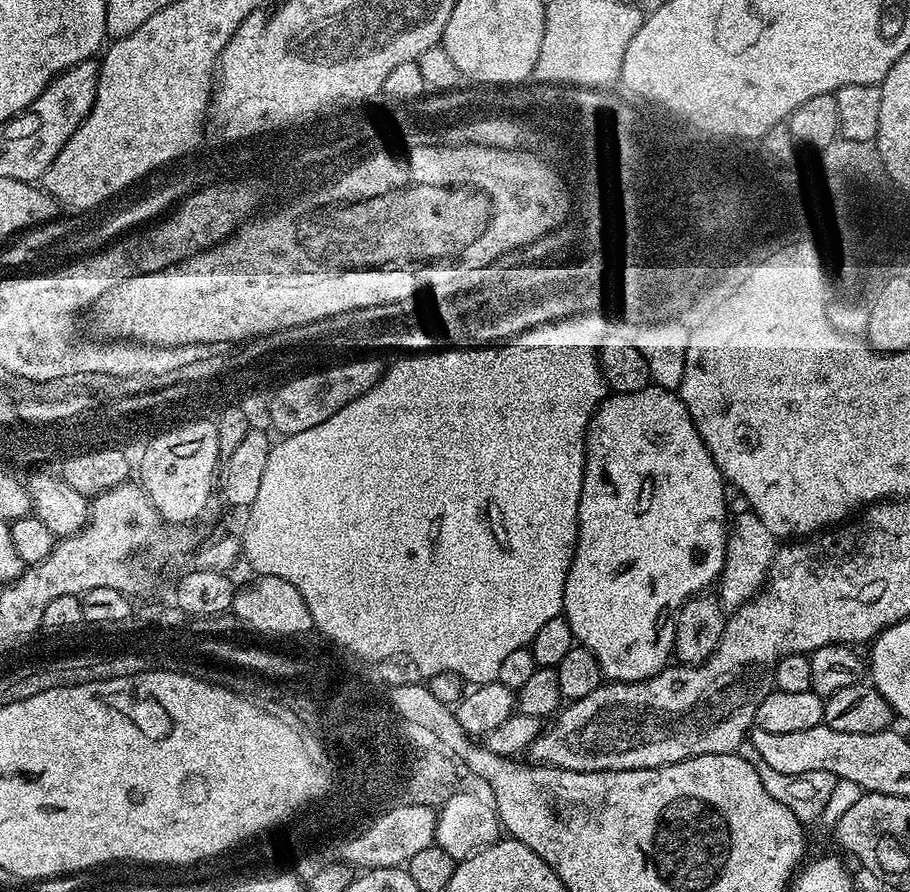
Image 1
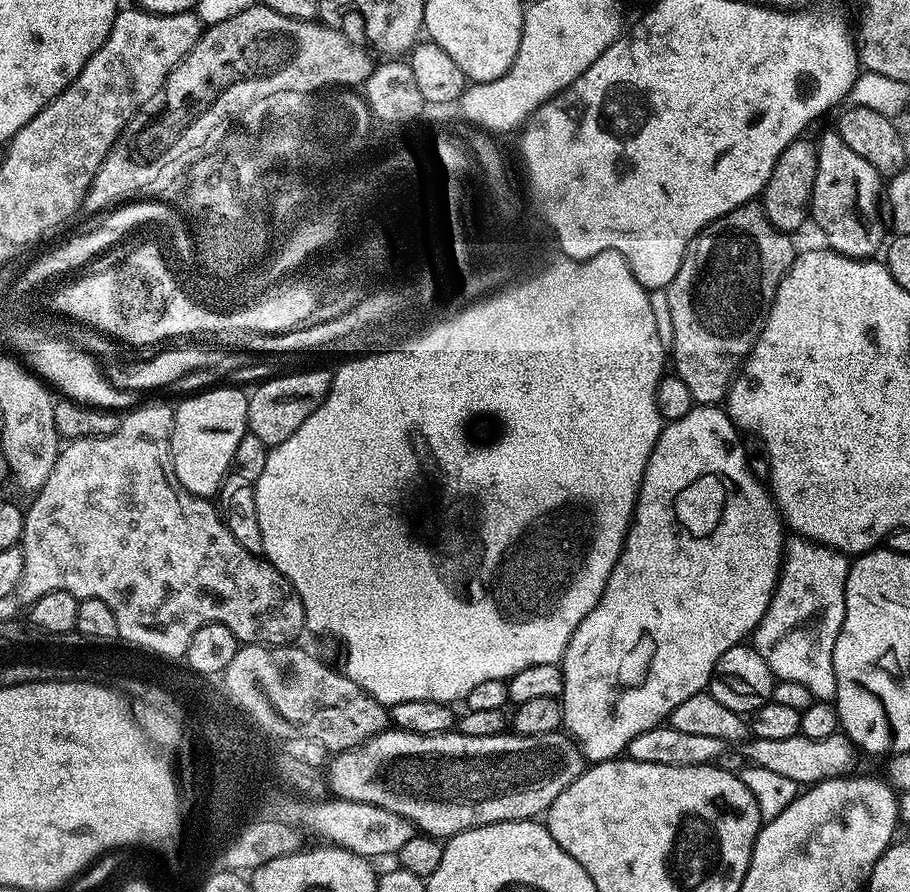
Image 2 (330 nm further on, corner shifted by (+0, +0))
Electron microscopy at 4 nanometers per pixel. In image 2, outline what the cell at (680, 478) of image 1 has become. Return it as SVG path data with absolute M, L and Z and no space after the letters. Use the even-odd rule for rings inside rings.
M697 406L690 410L690 414L686 414L686 418L669 420L660 429L660 437L650 454L650 462L646 464L642 486L636 499L636 512L632 515L632 525L628 527L624 549L620 551L618 562L606 582L606 590L602 590L602 598L594 606L594 610L582 620L564 651L563 727L567 735L578 745L585 761L617 759L638 734L661 727L669 714L678 706L682 706L682 702L686 702L686 698L694 698L694 694L705 691L716 669L718 658L722 658L722 654L726 654L726 650L730 650L734 645L745 643L762 622L770 606L784 562L786 525L769 489L765 485L763 488L756 481L755 474L748 469L748 460L744 457L744 444L739 435L741 436L741 433L728 417L727 411L720 406Z

